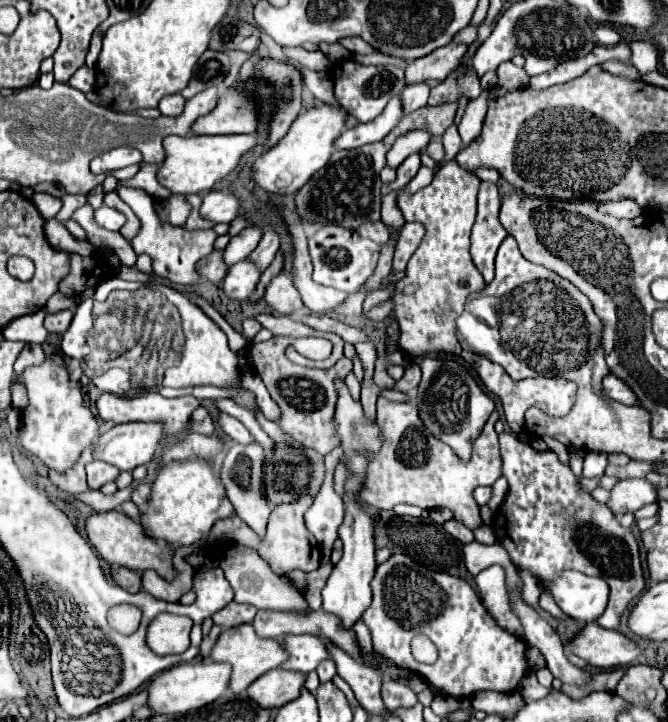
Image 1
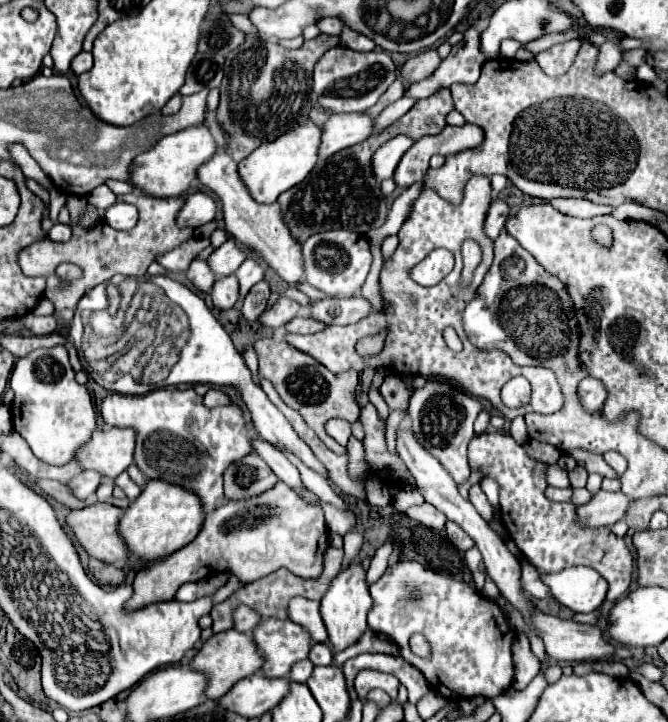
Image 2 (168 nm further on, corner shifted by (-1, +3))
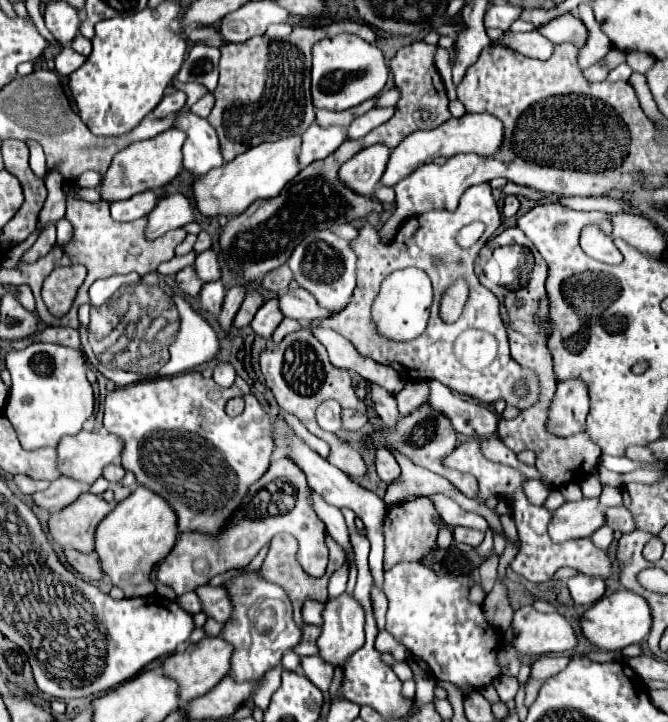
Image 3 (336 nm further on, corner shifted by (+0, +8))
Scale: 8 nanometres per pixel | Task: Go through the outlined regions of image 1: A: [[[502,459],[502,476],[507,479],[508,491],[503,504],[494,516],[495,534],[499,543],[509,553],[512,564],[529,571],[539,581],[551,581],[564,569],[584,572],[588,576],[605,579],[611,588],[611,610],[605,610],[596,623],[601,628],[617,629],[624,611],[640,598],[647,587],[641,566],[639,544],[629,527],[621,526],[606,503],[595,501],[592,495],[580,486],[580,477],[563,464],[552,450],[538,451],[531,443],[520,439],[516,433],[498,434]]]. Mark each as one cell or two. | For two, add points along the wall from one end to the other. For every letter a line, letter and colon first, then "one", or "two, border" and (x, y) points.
A: one

